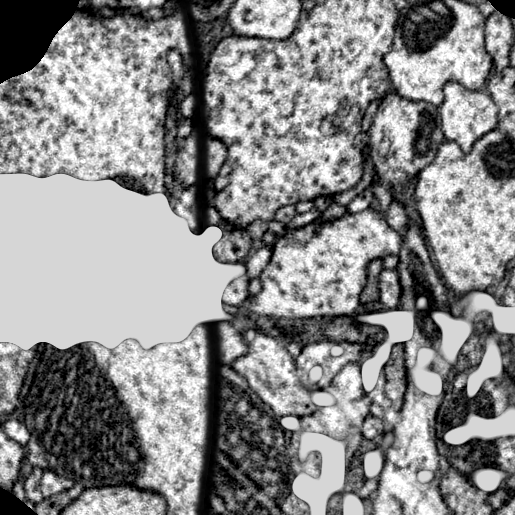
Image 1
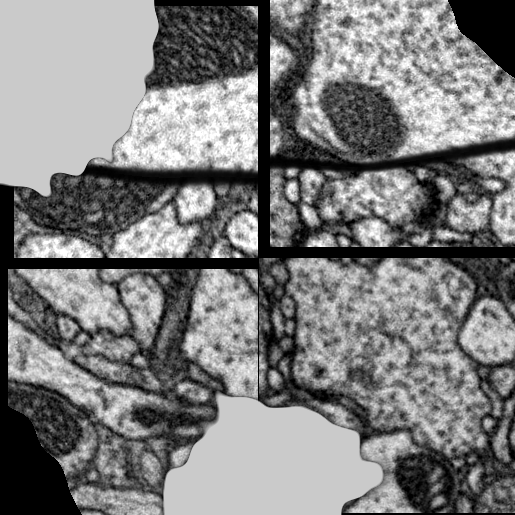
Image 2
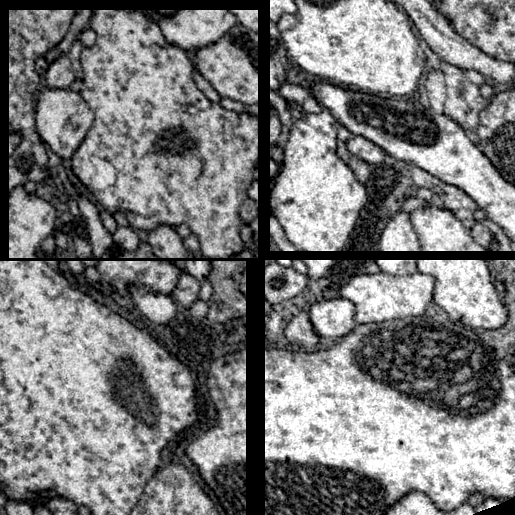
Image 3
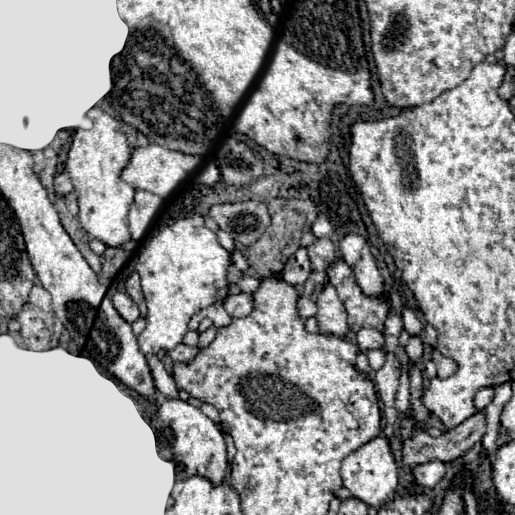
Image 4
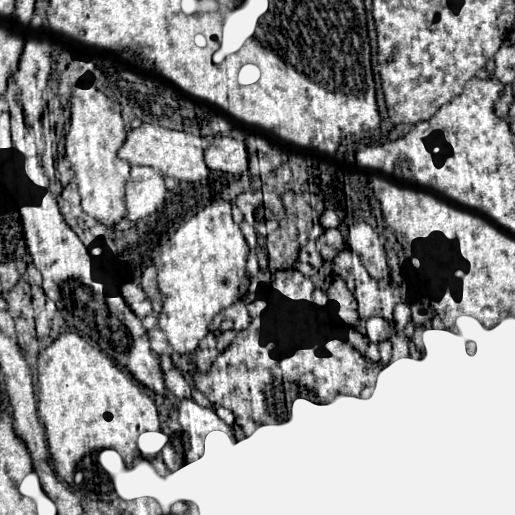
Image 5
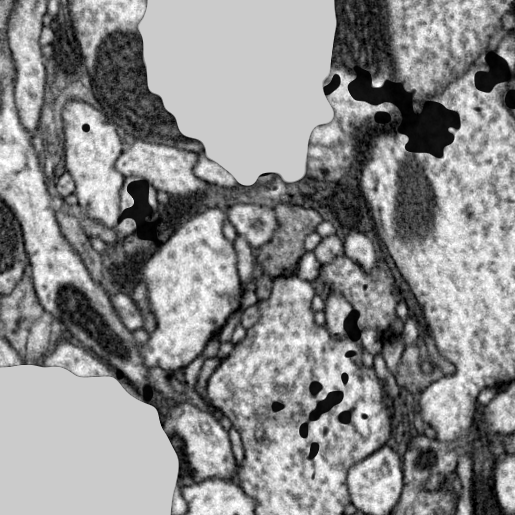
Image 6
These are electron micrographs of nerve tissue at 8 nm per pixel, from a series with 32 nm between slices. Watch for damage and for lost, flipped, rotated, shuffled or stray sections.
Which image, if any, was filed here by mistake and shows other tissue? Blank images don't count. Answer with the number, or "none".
none

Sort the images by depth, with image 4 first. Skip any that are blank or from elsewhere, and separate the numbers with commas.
4, 5, 3, 6, 1, 2

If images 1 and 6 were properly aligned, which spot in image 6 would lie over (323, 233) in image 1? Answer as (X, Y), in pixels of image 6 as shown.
(207, 325)

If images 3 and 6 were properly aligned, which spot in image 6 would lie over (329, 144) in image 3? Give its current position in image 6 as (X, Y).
(161, 334)

